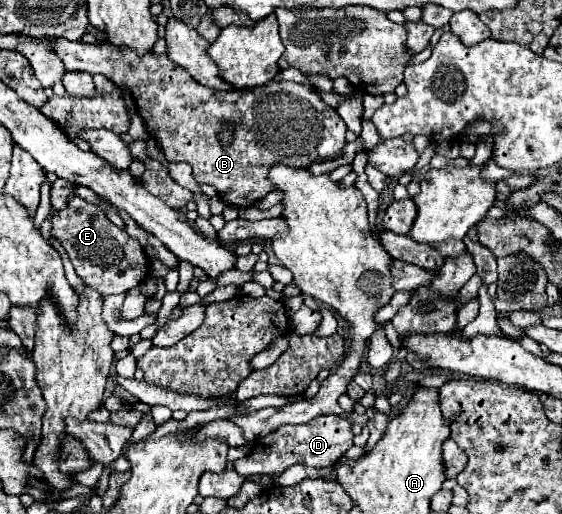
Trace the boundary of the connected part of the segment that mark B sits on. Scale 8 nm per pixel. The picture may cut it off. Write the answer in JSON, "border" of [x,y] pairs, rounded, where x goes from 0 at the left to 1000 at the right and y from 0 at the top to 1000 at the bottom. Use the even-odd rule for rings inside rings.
{"border":[[[96,74],[96,97],[110,113],[117,136],[181,144],[199,156],[206,167],[224,167],[242,195],[242,214],[260,237],[260,257],[281,276],[299,315],[335,315],[345,327],[345,350],[356,358],[377,358],[388,370],[388,381],[399,397],[416,405],[445,405],[452,393],[466,389],[477,374],[488,370],[477,331],[484,319],[505,319],[516,327],[548,327],[555,315],[598,311],[616,288],[616,241],[591,206],[580,206],[569,179],[527,160],[480,156],[456,171],[434,175],[377,175],[349,160],[331,136],[302,121],[292,105],[246,105],[228,89],[185,86],[149,86],[142,78],[125,82],[117,74]],[[409,241],[413,276],[391,280],[391,253]]]}

